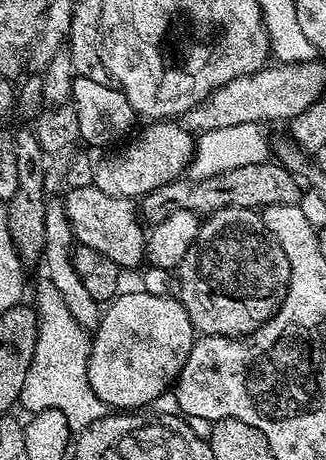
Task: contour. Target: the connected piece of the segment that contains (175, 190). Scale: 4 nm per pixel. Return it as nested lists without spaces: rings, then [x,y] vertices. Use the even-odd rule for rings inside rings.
[[[269,160],[256,165],[227,170],[215,177],[191,179],[180,177],[144,195],[140,202],[142,216],[151,223],[165,220],[179,209],[194,211],[198,215],[209,215],[219,208],[264,209],[271,204],[299,205],[304,188],[300,180],[291,174],[280,162]]]

